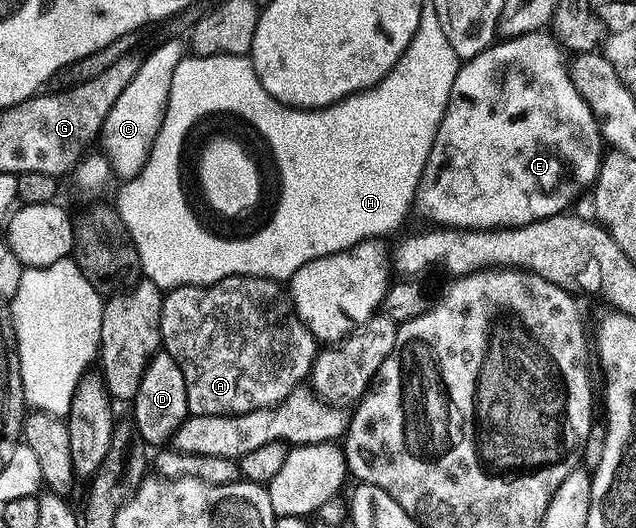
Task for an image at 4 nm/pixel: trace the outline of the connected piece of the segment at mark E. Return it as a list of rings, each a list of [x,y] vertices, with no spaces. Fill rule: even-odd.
[[[536,30],[518,38],[494,41],[492,46],[488,46],[483,52],[479,52],[479,56],[462,61],[458,65],[455,84],[451,88],[451,96],[449,97],[449,107],[446,108],[443,120],[439,124],[429,159],[425,165],[425,171],[420,184],[417,186],[416,213],[418,210],[429,221],[429,224],[455,230],[496,230],[511,226],[526,226],[556,214],[566,213],[572,207],[569,205],[585,189],[586,193],[596,183],[597,174],[601,171],[603,157],[601,127],[597,125],[597,118],[591,112],[587,100],[583,100],[583,96],[579,96],[579,92],[569,75],[567,58],[565,62],[564,56],[566,57],[562,47],[552,33]]]

